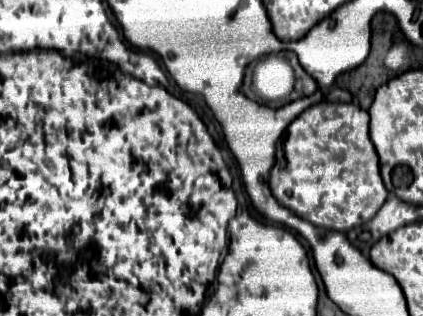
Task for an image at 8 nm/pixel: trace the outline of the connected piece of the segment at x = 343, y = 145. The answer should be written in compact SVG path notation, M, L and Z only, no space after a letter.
M323 100L303 110L283 132L283 138L279 138L277 162L271 168L269 188L281 206L299 214L299 218L305 218L313 226L349 232L351 228L369 222L387 200L377 162L377 152L369 140L369 114L355 104L333 104Z

